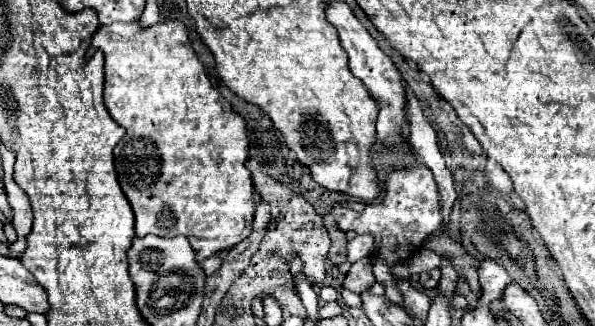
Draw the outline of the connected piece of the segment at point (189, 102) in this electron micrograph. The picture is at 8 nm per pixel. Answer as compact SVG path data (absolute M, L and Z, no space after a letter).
M141 21L111 23L95 31L85 59L100 49L105 53L105 107L125 127L125 135L115 147L115 169L135 213L137 237L149 233L159 237L185 235L197 259L203 261L231 249L231 245L249 235L257 197L251 173L245 167L249 157L247 121L213 89L203 65L187 43L187 27L181 21L161 21L151 27L143 27Z

